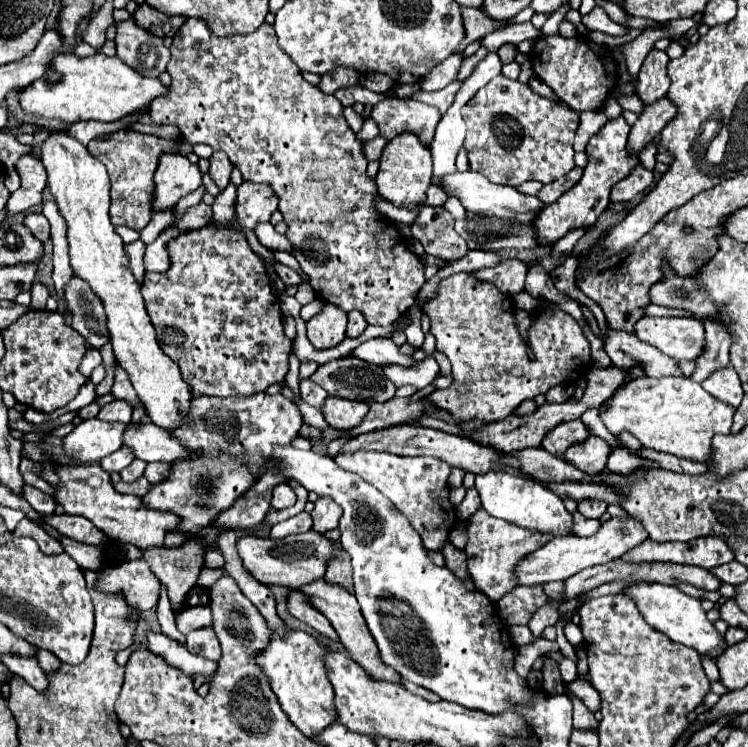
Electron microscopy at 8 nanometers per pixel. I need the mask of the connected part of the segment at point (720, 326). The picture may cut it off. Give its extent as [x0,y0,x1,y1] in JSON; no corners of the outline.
[690,319,732,383]

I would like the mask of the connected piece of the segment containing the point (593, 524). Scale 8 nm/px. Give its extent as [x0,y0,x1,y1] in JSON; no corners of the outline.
[574,511,600,537]

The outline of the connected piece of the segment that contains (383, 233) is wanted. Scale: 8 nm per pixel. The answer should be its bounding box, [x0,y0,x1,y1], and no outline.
[150,17,424,325]

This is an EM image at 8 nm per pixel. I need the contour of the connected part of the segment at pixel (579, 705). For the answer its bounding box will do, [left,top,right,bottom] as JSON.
[566,691,598,731]

